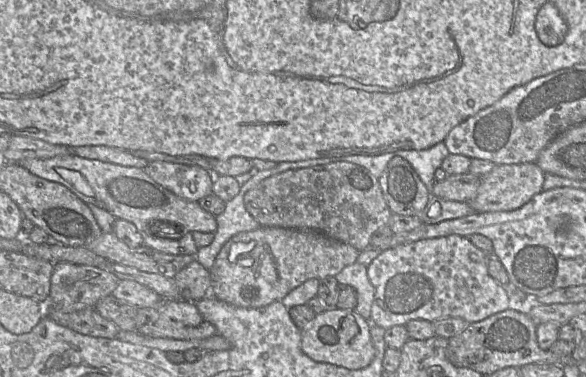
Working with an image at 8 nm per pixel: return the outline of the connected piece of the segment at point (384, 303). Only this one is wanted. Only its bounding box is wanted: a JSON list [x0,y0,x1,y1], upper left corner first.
[367,235,510,330]

